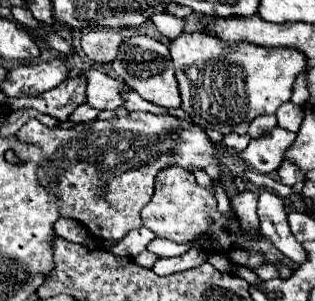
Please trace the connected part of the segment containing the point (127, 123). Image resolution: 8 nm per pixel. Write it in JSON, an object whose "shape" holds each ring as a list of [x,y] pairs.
{"shape":[[[130,111],[126,117],[114,117],[108,121],[90,121],[90,123],[66,127],[66,129],[46,127],[38,119],[30,119],[16,133],[16,137],[22,143],[30,143],[30,145],[36,145],[42,149],[44,163],[36,171],[38,181],[50,195],[54,195],[58,199],[60,217],[74,219],[74,221],[82,223],[88,229],[88,233],[98,241],[118,243],[128,235],[128,231],[142,227],[140,211],[144,209],[146,203],[150,203],[150,199],[154,195],[156,175],[162,169],[176,165],[176,167],[182,167],[188,173],[192,173],[196,167],[206,169],[208,165],[218,165],[220,155],[228,153],[228,155],[234,155],[234,157],[246,161],[246,165],[250,165],[258,173],[268,175],[270,171],[280,167],[284,151],[294,143],[296,133],[286,131],[282,127],[274,127],[268,133],[260,135],[258,139],[252,139],[244,151],[236,151],[236,149],[230,149],[226,145],[214,143],[200,125],[196,125],[188,119],[182,119],[182,117],[176,117],[170,113],[156,115],[150,111]]]}

